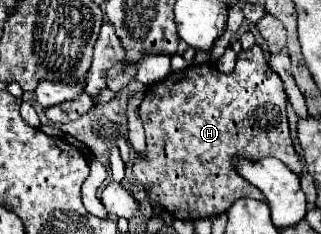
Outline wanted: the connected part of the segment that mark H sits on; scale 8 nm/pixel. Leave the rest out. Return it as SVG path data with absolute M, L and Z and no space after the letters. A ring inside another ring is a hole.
M260 46L242 50L230 76L218 72L212 64L188 66L182 72L172 72L164 82L154 84L146 90L138 112L146 130L148 154L144 160L134 160L132 174L144 188L150 190L150 198L164 206L164 210L170 212L174 218L212 218L220 212L226 212L238 198L264 200L264 196L254 186L244 182L234 172L230 164L232 154L242 154L250 160L274 156L282 160L294 174L302 174L304 170L304 162L300 162L288 130L286 92L282 80L278 78L278 74L274 74L274 70L270 70Z

